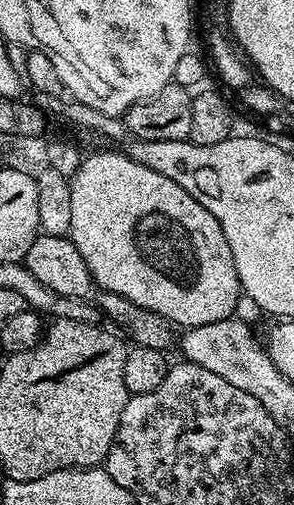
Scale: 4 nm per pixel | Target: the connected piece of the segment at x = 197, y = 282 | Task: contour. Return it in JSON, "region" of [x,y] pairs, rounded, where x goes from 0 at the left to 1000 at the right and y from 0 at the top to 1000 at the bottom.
{"region":[[[347,297],[282,311],[272,333],[238,354],[238,378],[245,444],[231,469],[296,519],[330,568],[537,622],[595,648],[721,642],[799,620],[823,564],[789,515],[789,491],[776,491],[776,475],[762,475],[762,451],[748,451],[748,436],[735,436],[680,396],[639,388],[599,356],[517,341],[517,333],[469,325],[425,301]]]}

